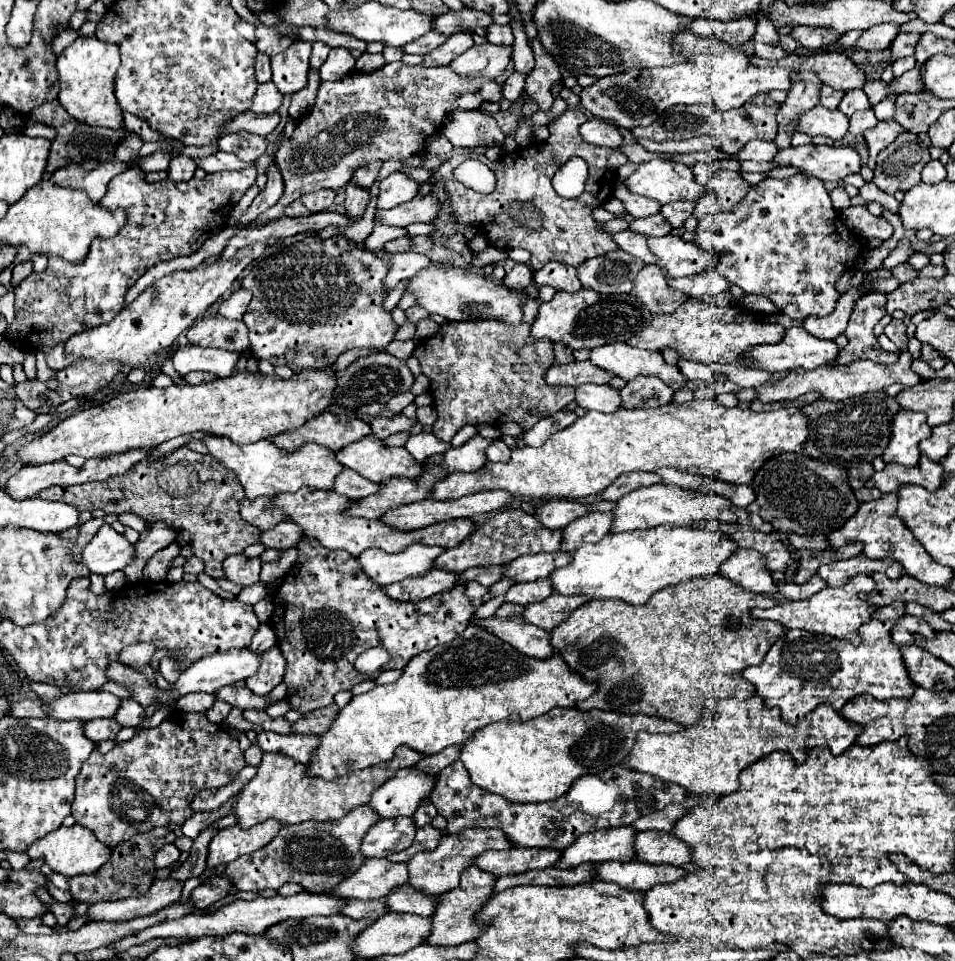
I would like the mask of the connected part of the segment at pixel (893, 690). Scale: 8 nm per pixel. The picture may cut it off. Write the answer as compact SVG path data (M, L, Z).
M868 621L860 627L860 645L852 645L850 641L840 641L834 637L824 637L800 629L790 629L784 633L766 653L764 661L760 665L744 669L740 675L756 687L756 695L764 701L768 707L780 707L782 717L786 721L802 719L806 713L810 713L818 703L828 703L836 711L844 707L844 703L854 695L872 695L880 701L892 699L892 697L910 697L914 693L914 685L908 681L908 673L904 673L904 661L900 657L898 645L890 641L890 631L894 623L892 621Z

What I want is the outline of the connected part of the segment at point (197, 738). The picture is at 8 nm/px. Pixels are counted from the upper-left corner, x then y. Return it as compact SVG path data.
M184 713L184 721L162 721L158 727L142 729L132 739L118 743L112 751L100 753L96 747L76 777L76 799L72 805L72 817L78 825L92 829L98 841L112 847L130 839L136 833L148 833L154 827L168 827L178 831L182 823L192 815L190 803L200 789L228 785L240 769L246 767L244 753L238 741L232 739L222 725L210 723L204 713Z

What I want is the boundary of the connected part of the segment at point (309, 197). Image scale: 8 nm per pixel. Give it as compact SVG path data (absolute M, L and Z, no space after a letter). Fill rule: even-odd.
M320 189L320 191L314 191L314 193L304 193L300 199L308 207L310 213L320 213L320 211L326 211L332 205L334 197L336 197L334 191Z

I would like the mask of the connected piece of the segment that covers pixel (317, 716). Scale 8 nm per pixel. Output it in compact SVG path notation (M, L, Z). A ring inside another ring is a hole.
M328 705L324 709L316 709L308 715L302 715L296 723L292 723L292 733L300 733L300 735L320 735L324 733L324 729L328 729L330 721L334 721L338 713L336 705Z

